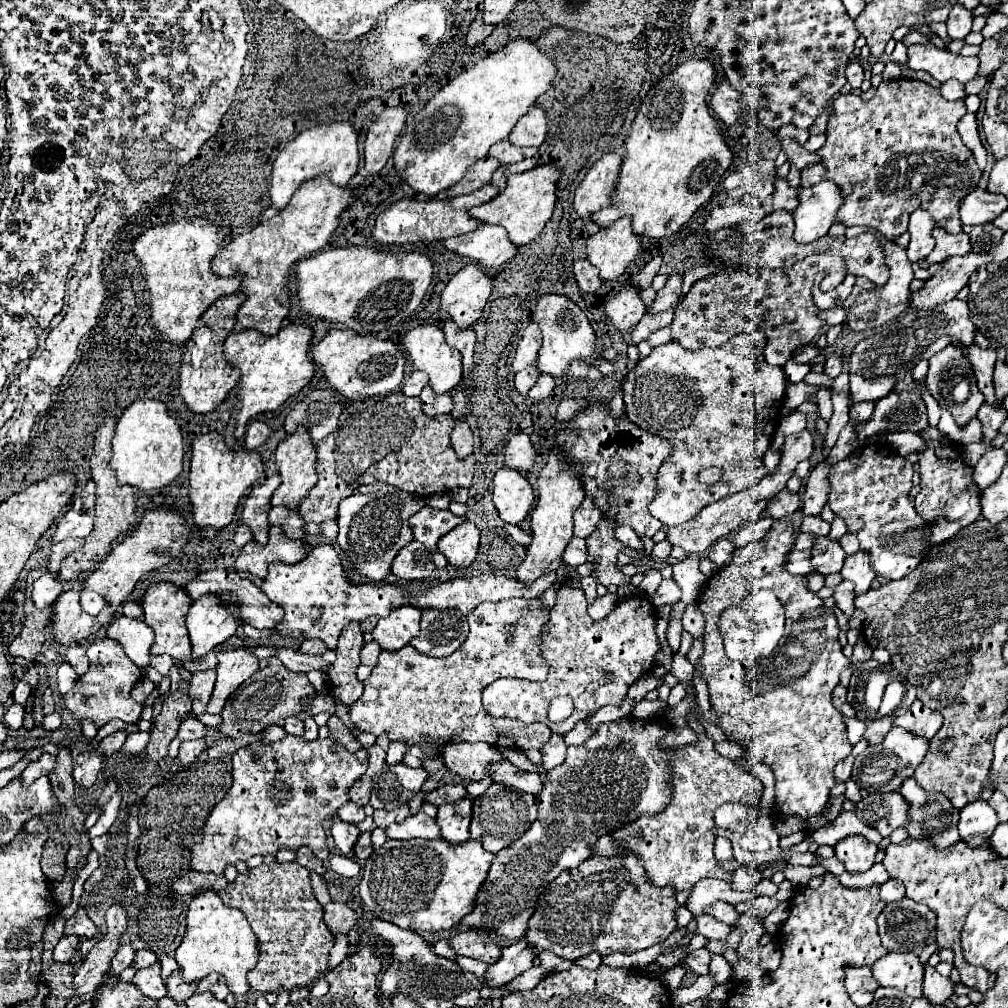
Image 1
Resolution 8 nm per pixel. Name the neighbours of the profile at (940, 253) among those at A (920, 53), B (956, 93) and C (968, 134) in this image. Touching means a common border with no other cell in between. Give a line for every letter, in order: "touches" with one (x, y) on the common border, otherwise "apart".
A: apart
B: apart
C: apart

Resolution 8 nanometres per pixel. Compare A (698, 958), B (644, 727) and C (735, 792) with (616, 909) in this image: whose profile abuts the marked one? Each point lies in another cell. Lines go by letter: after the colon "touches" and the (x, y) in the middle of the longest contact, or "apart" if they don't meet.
A: apart
B: touches (546, 887)
C: touches (644, 873)

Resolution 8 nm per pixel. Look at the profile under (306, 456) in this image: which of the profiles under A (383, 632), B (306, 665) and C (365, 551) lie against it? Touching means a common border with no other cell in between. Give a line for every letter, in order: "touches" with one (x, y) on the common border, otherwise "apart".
A: apart
B: apart
C: apart

